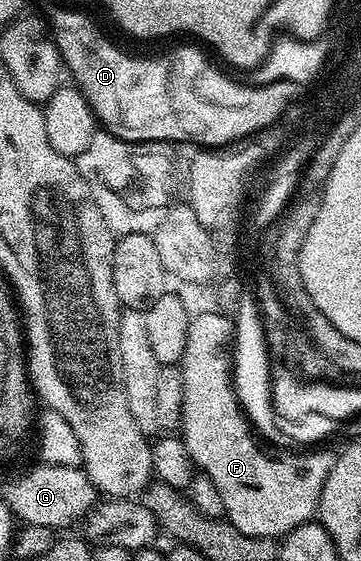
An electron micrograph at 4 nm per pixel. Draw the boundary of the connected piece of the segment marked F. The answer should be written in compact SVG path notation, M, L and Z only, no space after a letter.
M221 311L214 312L194 312L189 319L187 348L183 351L180 363L183 375L183 411L179 436L187 447L194 466L208 475L215 487L219 487L227 520L239 531L243 531L244 535L280 539L295 527L318 516L323 483L327 483L327 475L331 475L331 467L335 467L337 453L321 447L317 449L318 453L299 451L303 453L273 454L257 446L258 438L251 428L249 418L241 409L233 386L234 318Z

